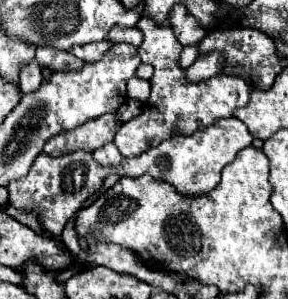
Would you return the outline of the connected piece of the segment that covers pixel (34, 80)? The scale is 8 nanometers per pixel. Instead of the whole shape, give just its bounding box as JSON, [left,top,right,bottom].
[19,60,43,94]

